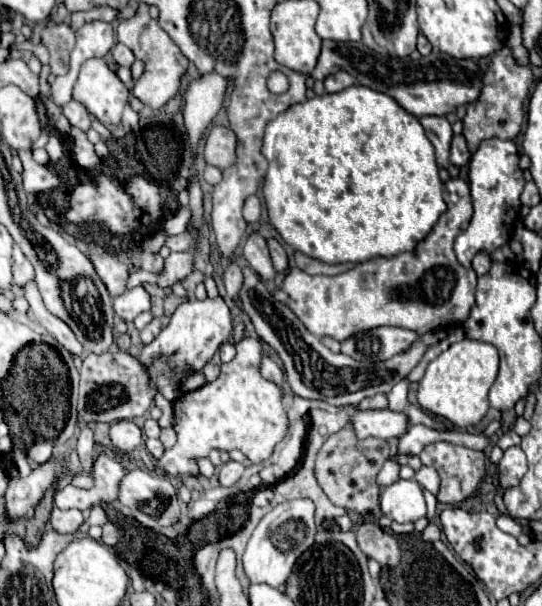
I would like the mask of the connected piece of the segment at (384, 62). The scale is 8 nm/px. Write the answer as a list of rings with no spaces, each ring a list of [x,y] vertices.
[[[323,41],[323,49],[317,61],[317,67],[311,71],[313,79],[325,79],[335,71],[349,71],[359,85],[371,87],[393,97],[407,113],[415,117],[423,115],[447,115],[455,111],[457,105],[465,105],[475,101],[481,91],[483,73],[479,65],[471,59],[453,59],[445,53],[433,53],[421,57],[421,61],[399,59],[399,57],[383,57],[373,49],[365,47],[363,43],[337,43],[337,41]]]

